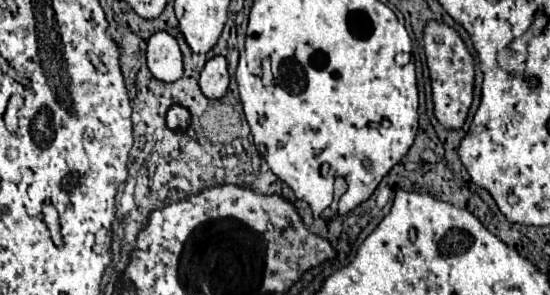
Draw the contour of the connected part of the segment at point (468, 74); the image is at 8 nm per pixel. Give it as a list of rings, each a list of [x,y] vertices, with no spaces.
[[[430,20],[424,28],[424,50],[426,50],[426,64],[430,68],[432,80],[432,98],[434,98],[434,116],[436,120],[448,130],[460,130],[468,116],[474,92],[474,58],[470,56],[466,44],[444,22]]]

